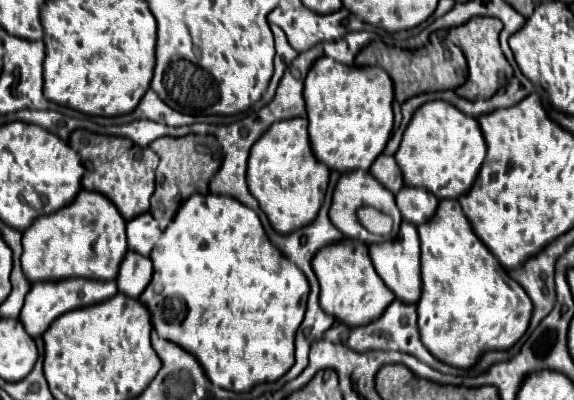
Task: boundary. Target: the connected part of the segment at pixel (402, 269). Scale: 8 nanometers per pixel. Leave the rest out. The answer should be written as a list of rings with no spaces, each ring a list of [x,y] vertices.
[[[403,222],[399,226],[399,234],[395,240],[369,246],[369,256],[371,256],[373,266],[375,266],[377,274],[381,276],[381,280],[391,288],[391,292],[395,292],[395,296],[401,302],[407,302],[407,304],[419,302],[423,284],[421,284],[421,268],[419,268],[419,236],[417,236],[417,228],[413,224]]]

